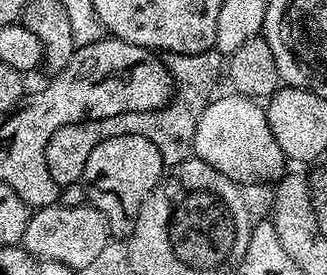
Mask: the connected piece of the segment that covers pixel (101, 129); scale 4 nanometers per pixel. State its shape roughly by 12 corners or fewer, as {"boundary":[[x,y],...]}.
{"boundary":[[172,109],[122,112],[58,127],[46,163],[79,184],[98,144],[141,135],[172,166]]}

